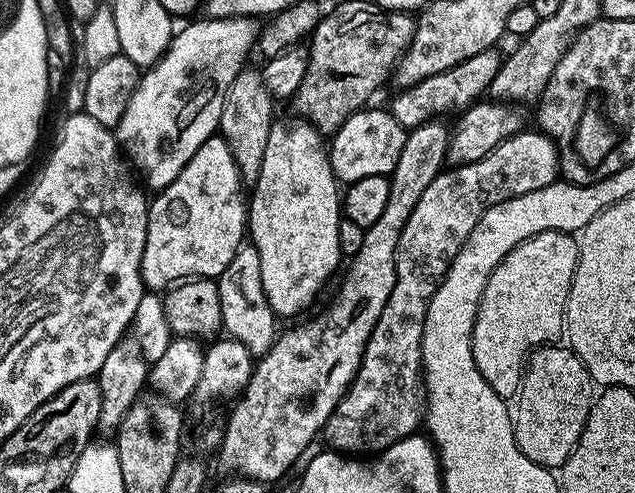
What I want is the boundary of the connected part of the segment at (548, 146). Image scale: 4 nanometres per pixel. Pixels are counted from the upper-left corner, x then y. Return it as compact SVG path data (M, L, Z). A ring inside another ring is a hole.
M523 129L508 137L500 145L496 145L492 153L480 157L475 163L443 169L434 178L432 185L424 189L424 197L416 201L416 209L412 209L412 217L408 217L400 233L396 253L396 285L392 285L384 313L380 313L380 321L376 321L376 329L372 329L372 337L368 337L368 345L364 349L354 380L322 426L321 438L326 439L327 448L362 457L367 453L383 451L385 447L391 447L396 441L407 439L419 430L426 410L426 385L422 382L422 334L430 299L448 273L456 253L460 253L464 241L470 236L472 229L476 229L476 221L480 221L488 208L500 201L532 193L532 189L544 189L544 185L559 178L558 147L541 130L530 130Z

